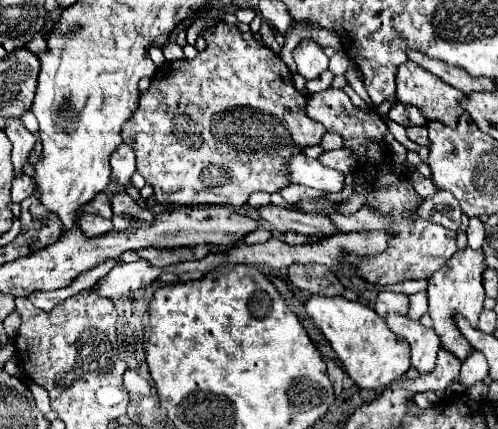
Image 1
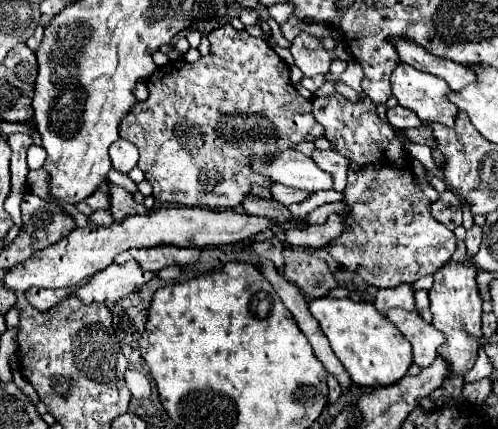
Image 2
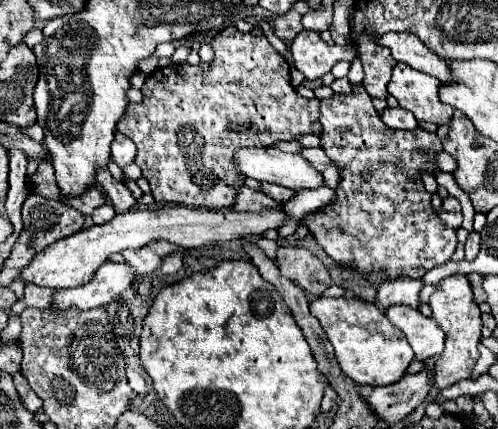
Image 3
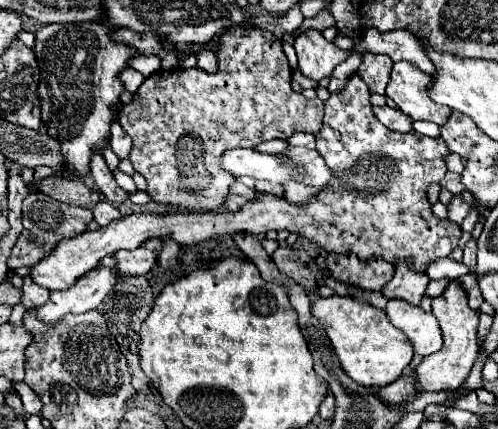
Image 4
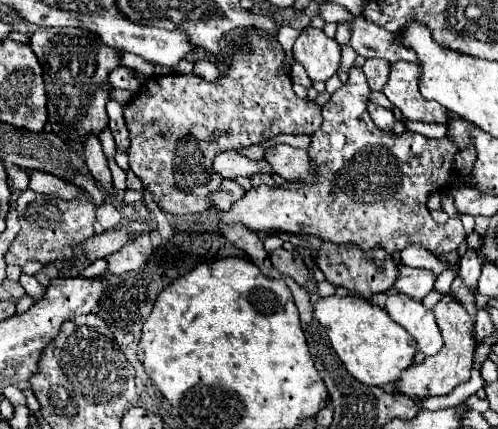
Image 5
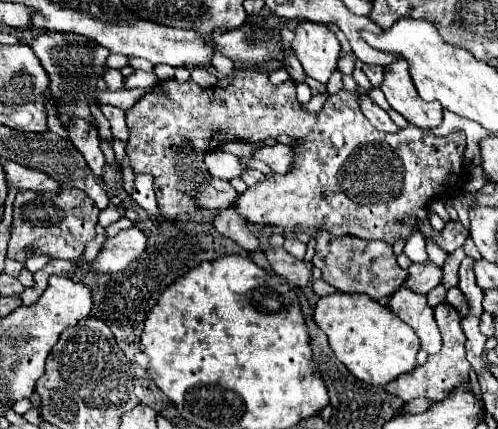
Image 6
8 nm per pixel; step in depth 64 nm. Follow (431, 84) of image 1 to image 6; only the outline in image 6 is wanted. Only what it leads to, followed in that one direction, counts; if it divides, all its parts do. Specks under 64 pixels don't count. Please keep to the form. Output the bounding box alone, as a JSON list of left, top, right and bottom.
[380,60,444,128]

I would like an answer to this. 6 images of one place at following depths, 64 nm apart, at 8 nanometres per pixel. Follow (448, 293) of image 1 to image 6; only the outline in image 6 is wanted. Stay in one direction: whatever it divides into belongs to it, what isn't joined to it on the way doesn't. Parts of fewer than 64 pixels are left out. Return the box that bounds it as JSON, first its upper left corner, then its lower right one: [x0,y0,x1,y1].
[386,302,470,402]

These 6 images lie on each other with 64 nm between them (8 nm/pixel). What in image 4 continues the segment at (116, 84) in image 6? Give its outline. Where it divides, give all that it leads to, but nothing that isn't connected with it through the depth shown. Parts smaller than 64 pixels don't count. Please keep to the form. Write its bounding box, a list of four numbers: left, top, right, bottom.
[120,68,144,94]

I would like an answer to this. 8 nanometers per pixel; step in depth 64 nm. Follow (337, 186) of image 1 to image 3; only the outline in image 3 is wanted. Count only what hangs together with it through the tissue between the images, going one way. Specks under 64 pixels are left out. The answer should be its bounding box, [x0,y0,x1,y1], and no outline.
[236,148,324,190]

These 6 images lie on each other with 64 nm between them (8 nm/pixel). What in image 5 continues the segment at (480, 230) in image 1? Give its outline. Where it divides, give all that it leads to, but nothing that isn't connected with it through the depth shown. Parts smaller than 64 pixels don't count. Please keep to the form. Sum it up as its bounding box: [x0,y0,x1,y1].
[460,248,482,292]

